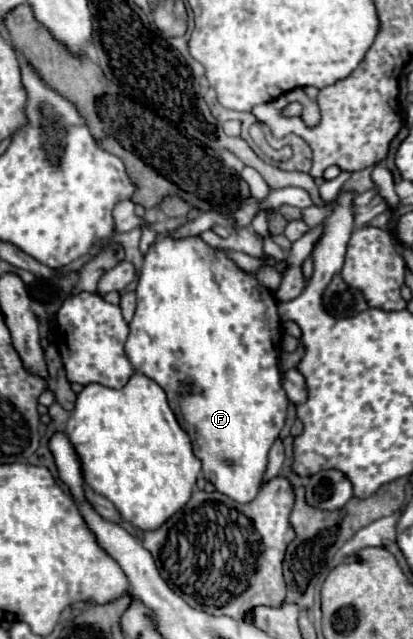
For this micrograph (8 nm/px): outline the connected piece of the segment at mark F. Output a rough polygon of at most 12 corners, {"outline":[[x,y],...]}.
{"outline":[[201,237],[143,255],[125,355],[233,501],[287,417],[271,291]]}

